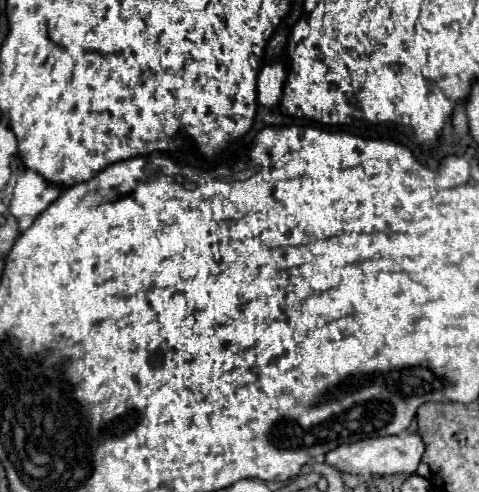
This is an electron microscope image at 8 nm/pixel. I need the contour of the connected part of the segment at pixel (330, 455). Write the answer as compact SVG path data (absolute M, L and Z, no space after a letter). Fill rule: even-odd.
M399 434L399 436L383 436L383 438L367 438L353 444L343 444L331 452L327 452L325 462L335 466L347 474L367 474L367 476L385 476L385 474L415 474L425 444L419 434Z

